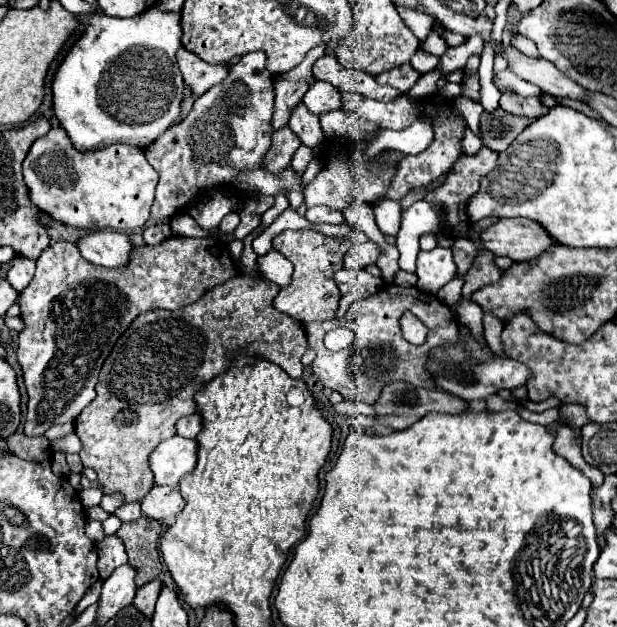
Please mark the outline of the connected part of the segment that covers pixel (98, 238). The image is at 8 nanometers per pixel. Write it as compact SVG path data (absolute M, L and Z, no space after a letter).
M98 230L98 232L86 234L76 242L76 246L88 262L106 266L106 268L124 266L132 250L128 236L112 230Z

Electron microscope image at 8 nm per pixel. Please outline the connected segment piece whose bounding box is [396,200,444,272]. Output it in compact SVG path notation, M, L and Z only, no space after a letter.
M424 200L414 202L402 212L400 232L396 236L396 248L400 250L400 268L406 272L416 270L416 256L420 252L418 238L426 232L440 232L442 212Z

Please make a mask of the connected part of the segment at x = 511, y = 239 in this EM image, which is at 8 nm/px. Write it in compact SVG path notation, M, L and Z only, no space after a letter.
M502 218L480 236L484 248L496 256L508 256L516 262L528 262L538 258L548 248L556 246L546 228L528 218Z

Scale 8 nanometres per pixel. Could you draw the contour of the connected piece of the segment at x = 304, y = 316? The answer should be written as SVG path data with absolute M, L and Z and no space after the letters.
M286 230L278 234L274 238L274 248L280 250L294 264L294 276L292 284L282 288L280 294L274 298L274 306L300 322L334 320L342 296L336 286L334 272L344 266L344 254L350 250L350 246L350 240L330 238L316 230Z

